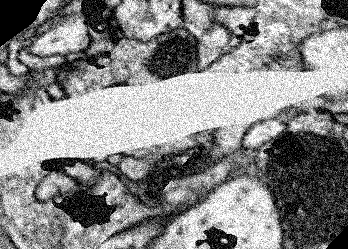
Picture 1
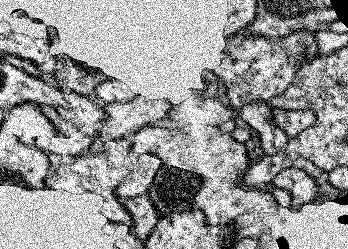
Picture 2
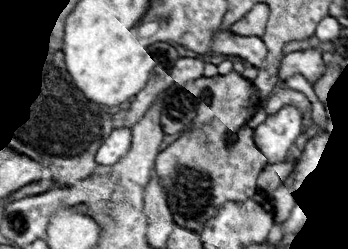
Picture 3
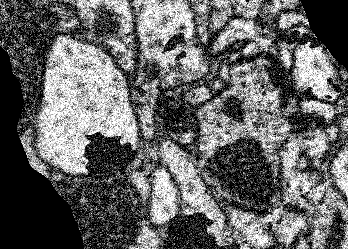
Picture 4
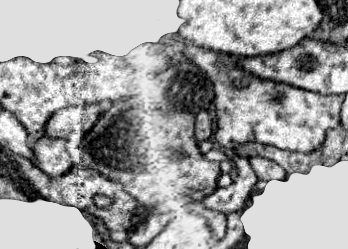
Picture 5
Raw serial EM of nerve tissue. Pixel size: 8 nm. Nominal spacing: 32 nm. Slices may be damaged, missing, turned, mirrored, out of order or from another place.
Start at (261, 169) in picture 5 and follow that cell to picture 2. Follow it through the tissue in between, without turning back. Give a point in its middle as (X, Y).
(293, 122)

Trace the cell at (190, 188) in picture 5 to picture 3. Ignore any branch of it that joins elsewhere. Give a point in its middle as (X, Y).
(219, 161)

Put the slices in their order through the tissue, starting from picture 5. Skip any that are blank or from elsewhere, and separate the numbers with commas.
5, 4, 1, 3, 2

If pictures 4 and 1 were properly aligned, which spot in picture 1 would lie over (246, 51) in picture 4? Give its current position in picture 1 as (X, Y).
(57, 95)

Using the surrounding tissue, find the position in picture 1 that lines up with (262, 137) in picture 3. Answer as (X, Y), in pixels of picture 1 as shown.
(80, 42)

